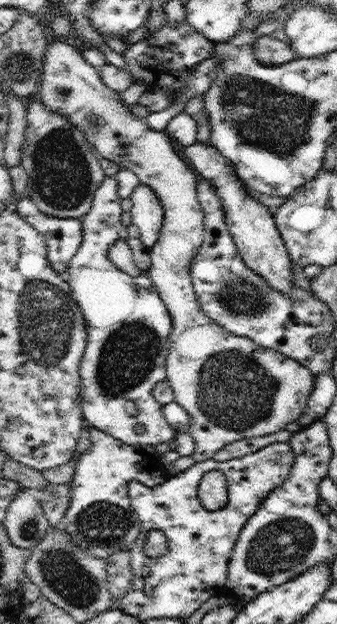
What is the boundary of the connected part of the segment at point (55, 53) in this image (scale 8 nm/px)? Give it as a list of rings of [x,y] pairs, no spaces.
[[[53,40],[46,44],[42,78],[35,96],[48,110],[60,112],[70,124],[82,130],[95,154],[116,163],[121,169],[134,172],[142,184],[152,188],[162,203],[164,224],[158,240],[151,246],[148,276],[171,317],[172,333],[166,360],[167,380],[173,390],[173,400],[189,413],[189,433],[195,442],[192,458],[196,462],[208,460],[226,444],[277,433],[299,420],[308,405],[316,375],[276,350],[258,347],[245,336],[227,332],[201,310],[191,282],[190,267],[202,246],[204,212],[197,198],[196,173],[176,154],[170,136],[165,131],[154,130],[148,125],[146,118],[141,119],[132,114],[130,107],[122,103],[122,95],[106,86],[98,69],[86,62],[79,44],[74,40]]]

